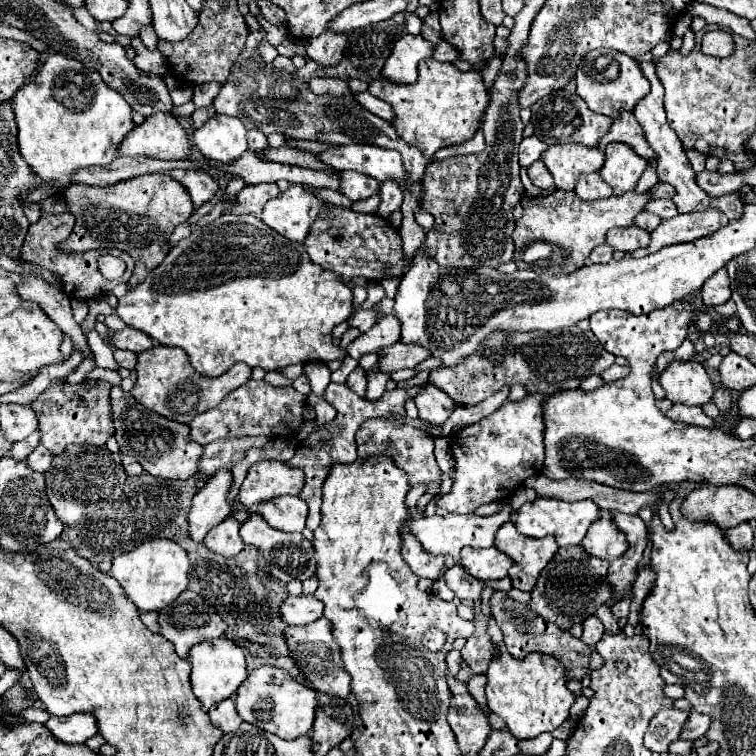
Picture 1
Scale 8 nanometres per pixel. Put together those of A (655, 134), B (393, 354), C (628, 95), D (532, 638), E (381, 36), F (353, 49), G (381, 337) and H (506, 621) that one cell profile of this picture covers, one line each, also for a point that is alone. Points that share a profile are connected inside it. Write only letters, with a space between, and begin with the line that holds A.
A
B
C
D H
E F
G

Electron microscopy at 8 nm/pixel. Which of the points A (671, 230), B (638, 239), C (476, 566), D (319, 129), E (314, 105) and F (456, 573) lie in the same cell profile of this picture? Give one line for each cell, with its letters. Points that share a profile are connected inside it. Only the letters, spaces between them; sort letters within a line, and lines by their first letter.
A
B
C
D E
F

